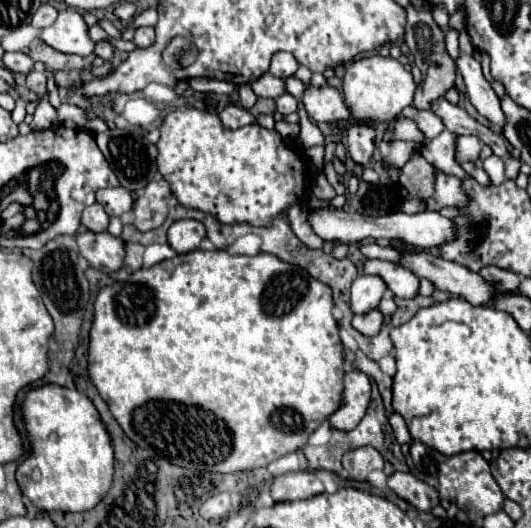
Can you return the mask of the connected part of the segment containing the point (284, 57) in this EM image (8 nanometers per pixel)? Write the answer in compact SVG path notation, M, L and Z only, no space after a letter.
M278 51L278 53L272 57L272 63L270 63L268 73L272 73L272 75L278 77L278 79L286 79L286 77L294 75L296 69L298 69L298 63L296 63L294 55L288 53L288 51Z

